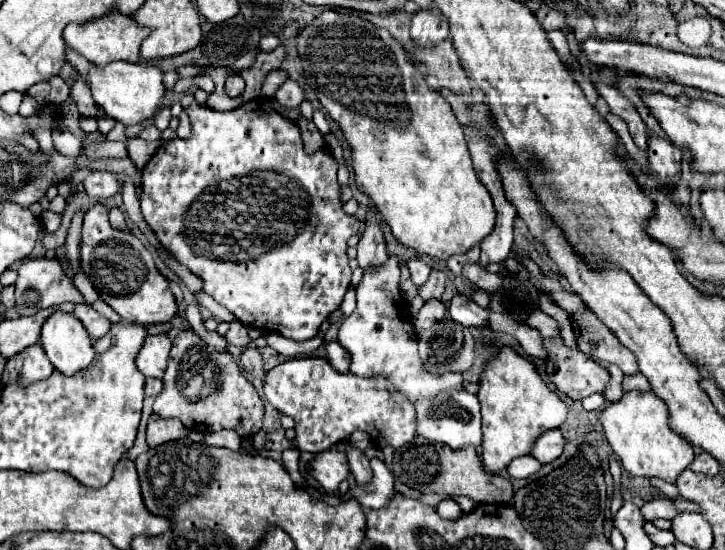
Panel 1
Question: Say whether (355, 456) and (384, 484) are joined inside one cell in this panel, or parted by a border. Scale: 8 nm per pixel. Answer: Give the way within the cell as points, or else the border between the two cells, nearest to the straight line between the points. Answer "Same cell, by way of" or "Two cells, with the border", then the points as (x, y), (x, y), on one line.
Two cells, with the border (357, 487), (366, 487), (367, 483), (369, 483), (369, 481), (372, 481), (373, 472), (369, 460)

